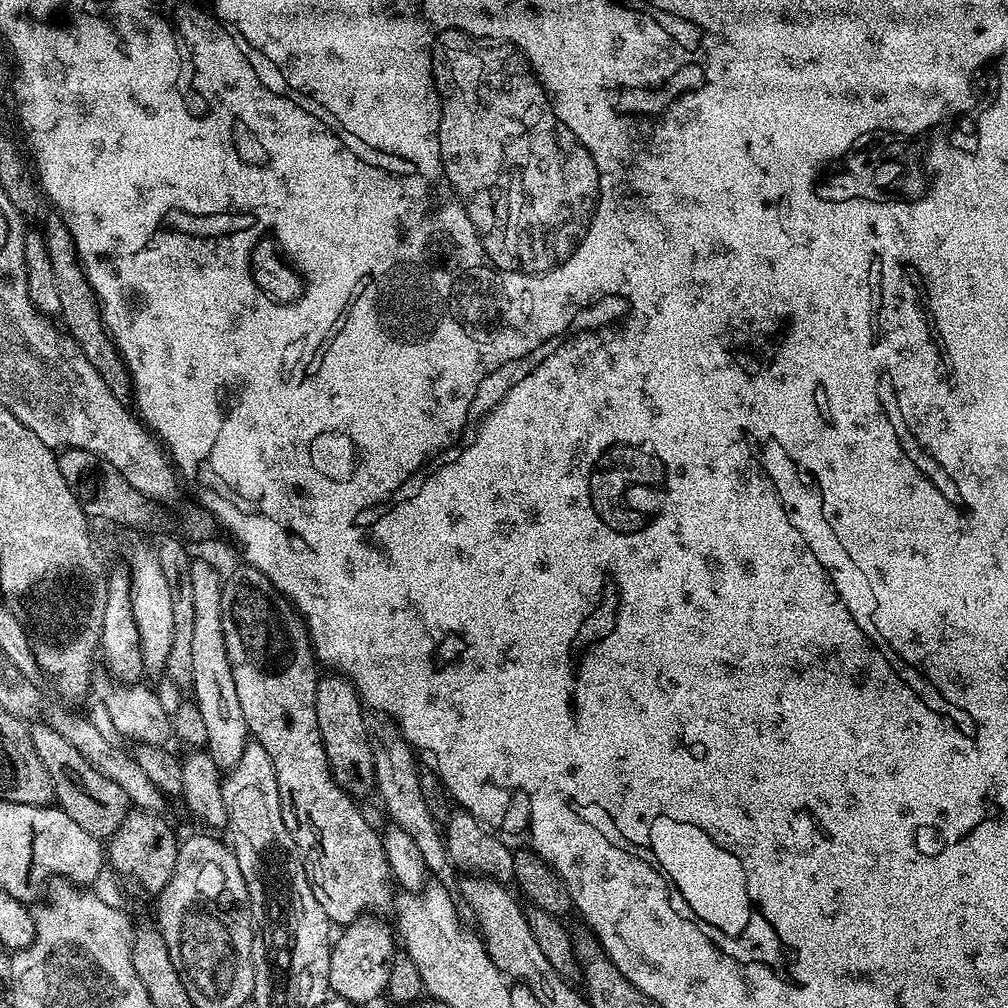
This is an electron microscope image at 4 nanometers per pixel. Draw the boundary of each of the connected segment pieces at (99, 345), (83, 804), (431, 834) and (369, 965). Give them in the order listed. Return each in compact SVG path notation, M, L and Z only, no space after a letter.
M56 214L53 220L42 226L47 254L50 257L50 266L53 267L54 286L58 295L60 316L64 318L67 333L79 345L87 361L98 370L101 378L109 386L111 393L119 401L127 403L131 399L132 378L128 372L128 365L121 357L113 343L111 336L101 322L100 308L93 294L93 288L84 274L84 270L77 258L76 247L72 235L65 222Z
M33 723L30 731L34 750L38 758L42 758L42 766L46 766L52 779L54 800L58 807L70 814L70 818L74 818L74 822L78 822L78 826L90 835L97 838L115 836L130 810L126 794L122 794L122 786L110 782L110 778L103 776L90 761L82 758L82 754L78 754L78 750L74 750L74 746L70 746L70 742L66 742L66 738L62 738L62 734L58 734L58 730L49 724Z
M393 732L380 739L377 737L372 746L372 753L374 754L375 789L377 795L380 794L383 802L381 805L387 817L414 839L414 843L422 855L422 862L426 862L429 873L445 886L455 885L458 876L448 857L445 837L440 826L437 826L424 796L424 788L415 760L417 757L412 746L407 744L399 733Z
M365 914L353 924L347 925L344 932L335 937L330 954L329 989L339 999L347 1000L349 1005L372 1004L388 991L390 970L394 967L394 958L398 951L398 940L377 917Z

